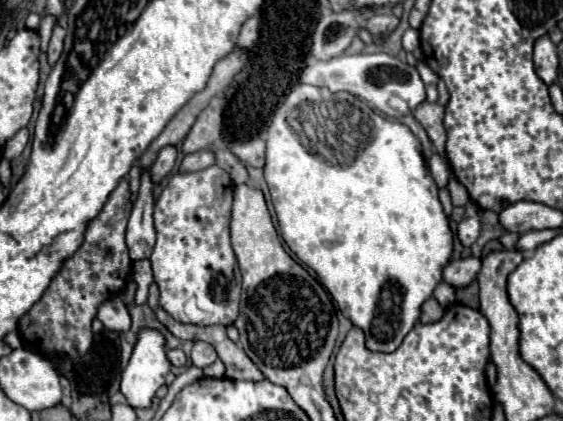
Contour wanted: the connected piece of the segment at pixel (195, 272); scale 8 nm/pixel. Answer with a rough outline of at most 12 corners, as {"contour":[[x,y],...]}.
{"contour":[[175,173],[155,203],[149,257],[161,307],[213,325],[239,313],[233,181]]}

